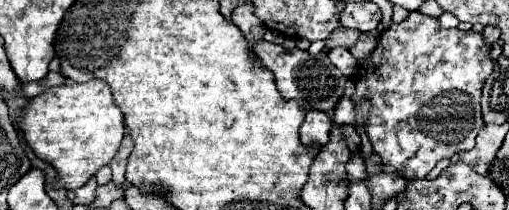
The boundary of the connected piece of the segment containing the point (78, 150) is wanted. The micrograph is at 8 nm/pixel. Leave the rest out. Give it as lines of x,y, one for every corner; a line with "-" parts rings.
99,79
45,89
25,103
19,127
31,151
57,171
57,189
77,189
85,185
99,167
113,159
125,135
123,113
113,105
109,85

